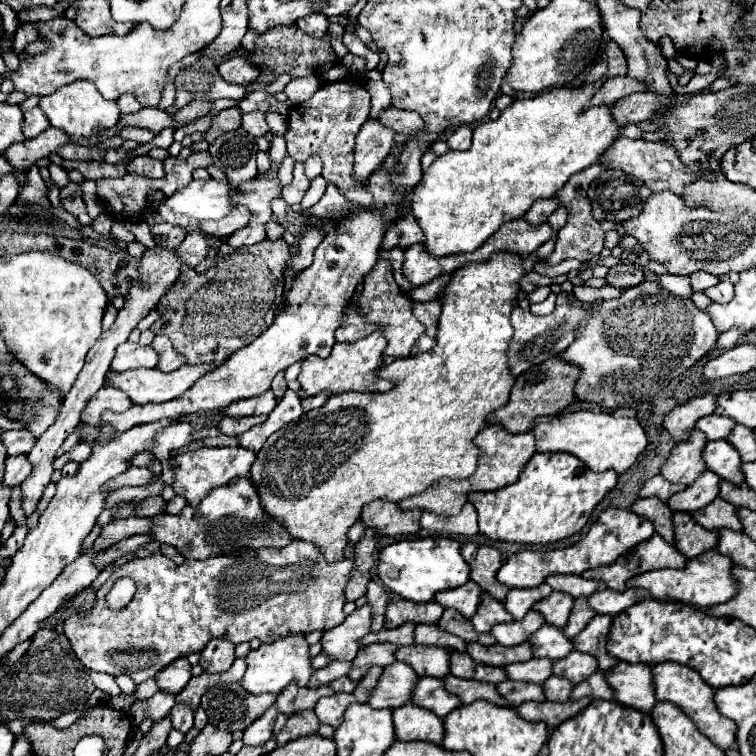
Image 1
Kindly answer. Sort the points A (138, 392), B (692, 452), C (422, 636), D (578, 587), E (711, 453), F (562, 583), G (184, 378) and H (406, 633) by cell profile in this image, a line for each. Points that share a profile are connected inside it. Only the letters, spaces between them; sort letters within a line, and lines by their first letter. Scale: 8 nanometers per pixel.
A G
B
C
D F
E
H

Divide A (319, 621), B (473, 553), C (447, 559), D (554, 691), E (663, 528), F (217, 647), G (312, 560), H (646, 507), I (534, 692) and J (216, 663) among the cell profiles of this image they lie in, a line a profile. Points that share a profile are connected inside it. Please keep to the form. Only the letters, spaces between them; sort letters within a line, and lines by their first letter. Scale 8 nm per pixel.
A G
B
C
D
E H
F J
I

